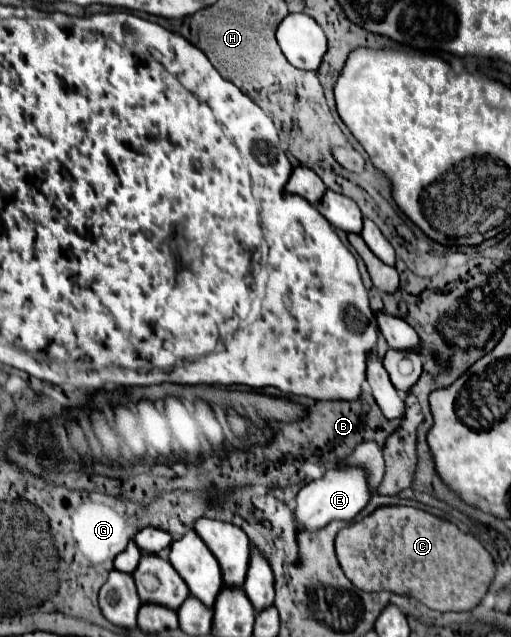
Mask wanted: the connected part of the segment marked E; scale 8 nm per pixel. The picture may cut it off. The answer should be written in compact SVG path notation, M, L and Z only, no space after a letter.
M340 467L340 469L326 471L326 475L322 479L310 481L296 495L296 501L294 501L294 507L292 507L296 529L306 531L306 533L316 533L332 521L352 521L360 513L360 509L368 503L370 495L372 493L368 489L366 475L364 475L362 469Z

